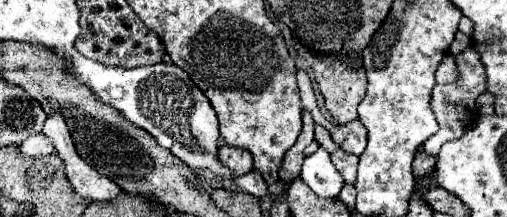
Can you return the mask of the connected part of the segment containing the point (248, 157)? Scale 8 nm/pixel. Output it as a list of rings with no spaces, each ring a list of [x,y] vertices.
[[[228,144],[220,146],[220,160],[228,168],[232,168],[232,172],[236,176],[242,176],[242,174],[246,174],[246,172],[252,170],[252,154],[248,150],[244,150],[244,148],[228,146]]]

